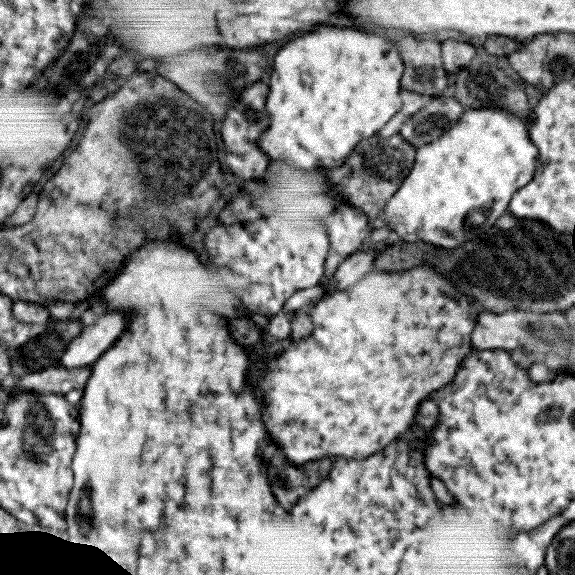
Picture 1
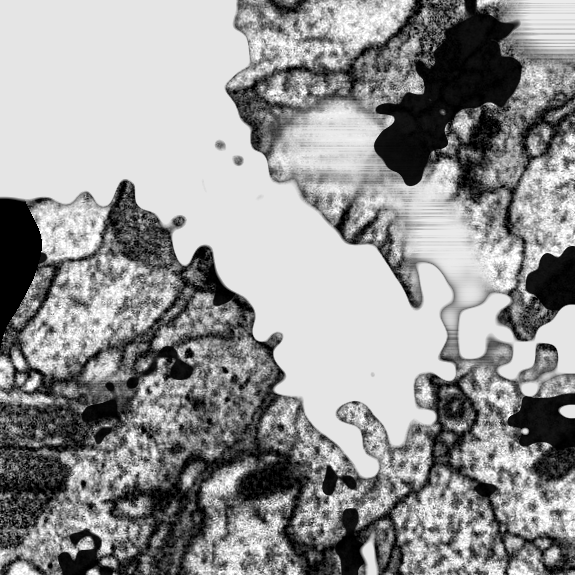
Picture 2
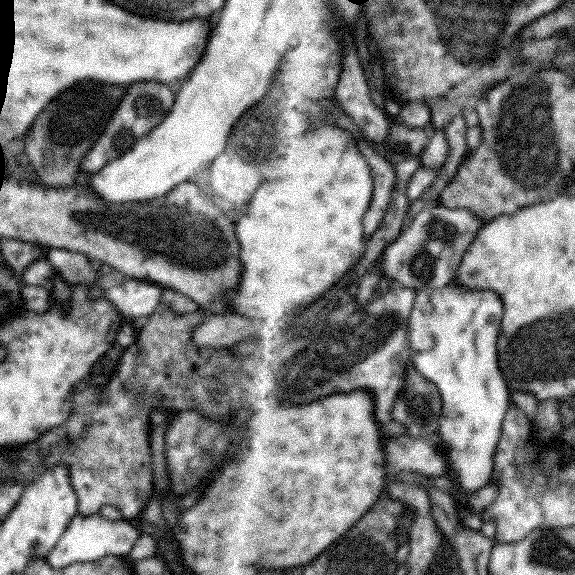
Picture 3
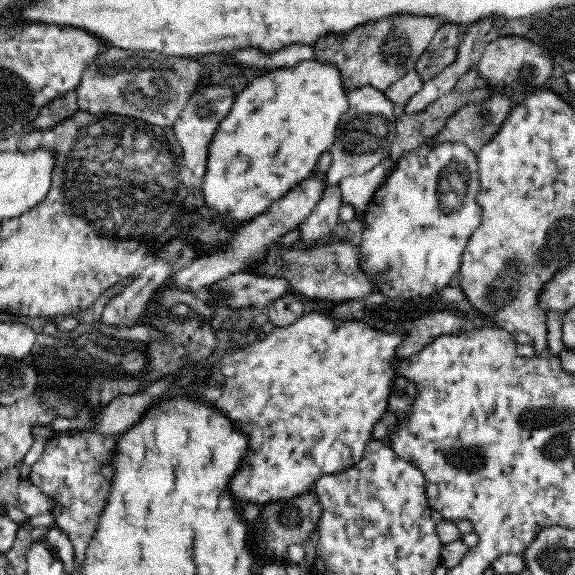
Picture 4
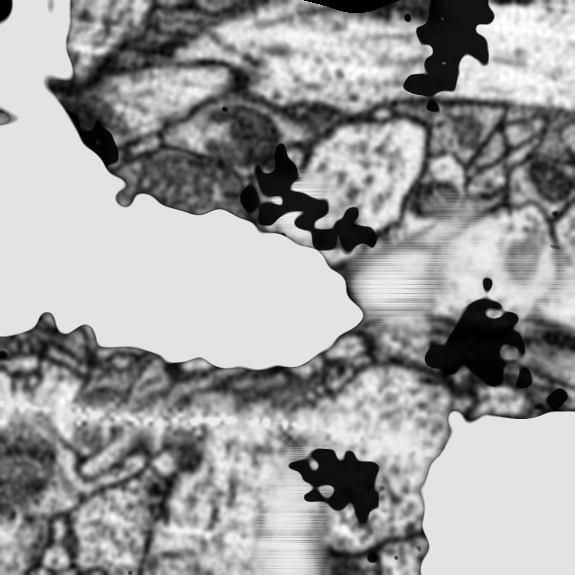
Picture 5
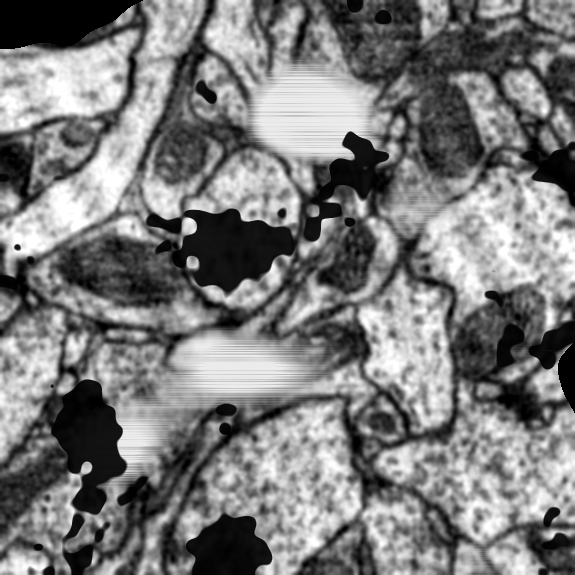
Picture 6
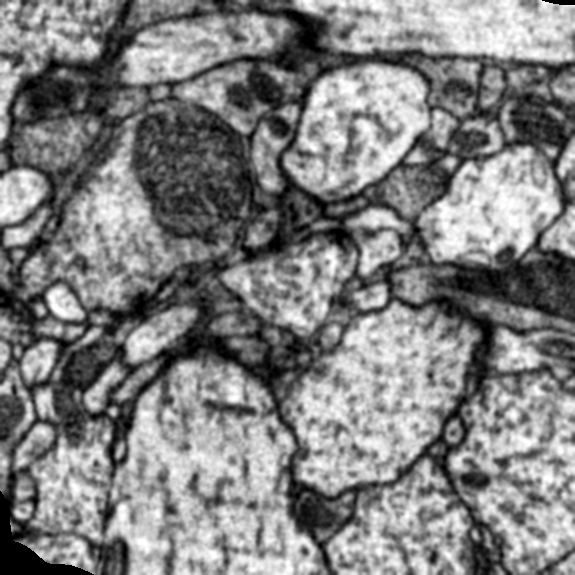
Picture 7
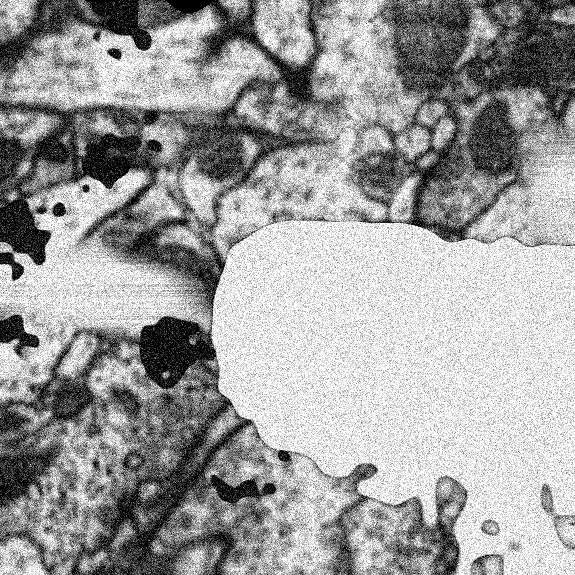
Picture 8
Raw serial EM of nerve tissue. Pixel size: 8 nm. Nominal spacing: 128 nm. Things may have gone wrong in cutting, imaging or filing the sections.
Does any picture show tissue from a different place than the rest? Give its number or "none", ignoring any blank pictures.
none

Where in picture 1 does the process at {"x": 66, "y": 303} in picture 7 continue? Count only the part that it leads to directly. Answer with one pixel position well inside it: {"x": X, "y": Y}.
{"x": 59, "y": 310}

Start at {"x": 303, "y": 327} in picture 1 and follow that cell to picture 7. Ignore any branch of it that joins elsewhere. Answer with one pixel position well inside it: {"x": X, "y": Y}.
{"x": 332, "y": 336}

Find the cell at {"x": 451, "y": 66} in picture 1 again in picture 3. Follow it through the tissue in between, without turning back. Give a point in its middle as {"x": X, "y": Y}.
{"x": 436, "y": 154}

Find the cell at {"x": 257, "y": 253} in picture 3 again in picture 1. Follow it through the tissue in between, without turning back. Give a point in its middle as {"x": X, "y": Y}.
{"x": 331, "y": 88}

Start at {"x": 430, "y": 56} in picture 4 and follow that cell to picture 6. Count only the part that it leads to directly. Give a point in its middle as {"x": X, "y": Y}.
{"x": 380, "y": 123}

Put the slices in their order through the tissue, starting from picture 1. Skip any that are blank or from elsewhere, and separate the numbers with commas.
1, 7, 5, 4, 2, 8, 6, 3

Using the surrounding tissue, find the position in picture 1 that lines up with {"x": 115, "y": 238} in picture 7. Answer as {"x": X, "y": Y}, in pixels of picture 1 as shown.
{"x": 80, "y": 219}

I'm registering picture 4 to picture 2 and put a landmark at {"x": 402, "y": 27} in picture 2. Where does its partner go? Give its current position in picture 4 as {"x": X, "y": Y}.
{"x": 366, "y": 4}

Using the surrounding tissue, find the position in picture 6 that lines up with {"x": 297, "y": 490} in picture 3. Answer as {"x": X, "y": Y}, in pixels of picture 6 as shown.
{"x": 266, "y": 519}

